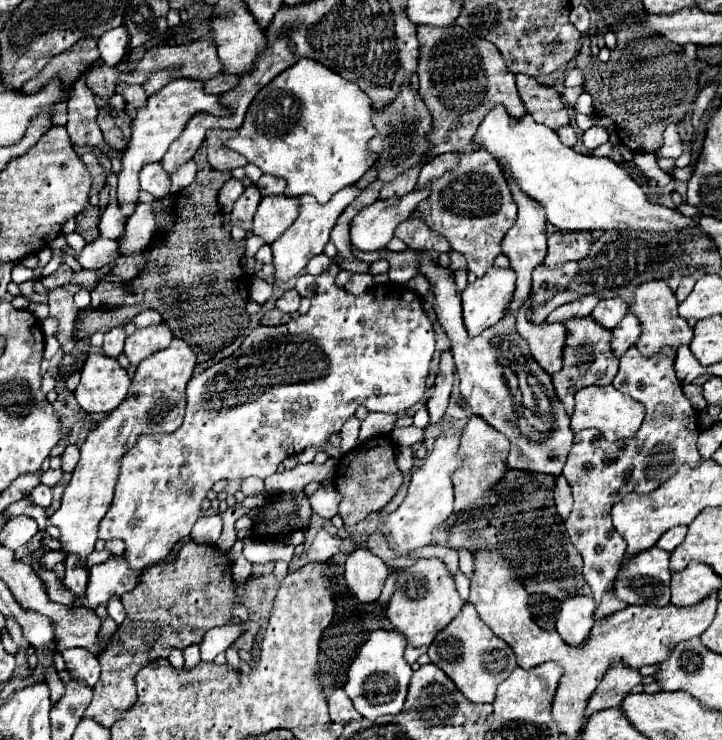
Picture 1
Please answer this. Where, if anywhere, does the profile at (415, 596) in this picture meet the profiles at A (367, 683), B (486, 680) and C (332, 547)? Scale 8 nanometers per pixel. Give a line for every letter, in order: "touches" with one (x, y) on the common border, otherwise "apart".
A: touches (402, 634)
B: touches (447, 624)
C: apart

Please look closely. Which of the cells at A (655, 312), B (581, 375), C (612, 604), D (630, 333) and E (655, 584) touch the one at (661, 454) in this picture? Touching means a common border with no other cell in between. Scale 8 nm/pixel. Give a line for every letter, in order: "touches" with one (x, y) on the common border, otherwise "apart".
A: touches (656, 353)
B: touches (616, 373)
C: touches (604, 593)
D: touches (626, 351)
E: touches (618, 571)

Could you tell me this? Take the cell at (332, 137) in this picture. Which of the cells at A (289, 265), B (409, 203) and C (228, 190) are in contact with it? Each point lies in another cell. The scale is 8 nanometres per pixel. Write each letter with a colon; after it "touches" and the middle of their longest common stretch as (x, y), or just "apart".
A: touches (330, 199)
B: apart
C: apart

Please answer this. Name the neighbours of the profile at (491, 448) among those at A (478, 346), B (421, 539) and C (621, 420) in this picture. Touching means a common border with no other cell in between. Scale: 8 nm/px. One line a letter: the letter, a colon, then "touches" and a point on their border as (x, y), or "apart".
A: touches (498, 432)
B: touches (456, 469)
C: apart

